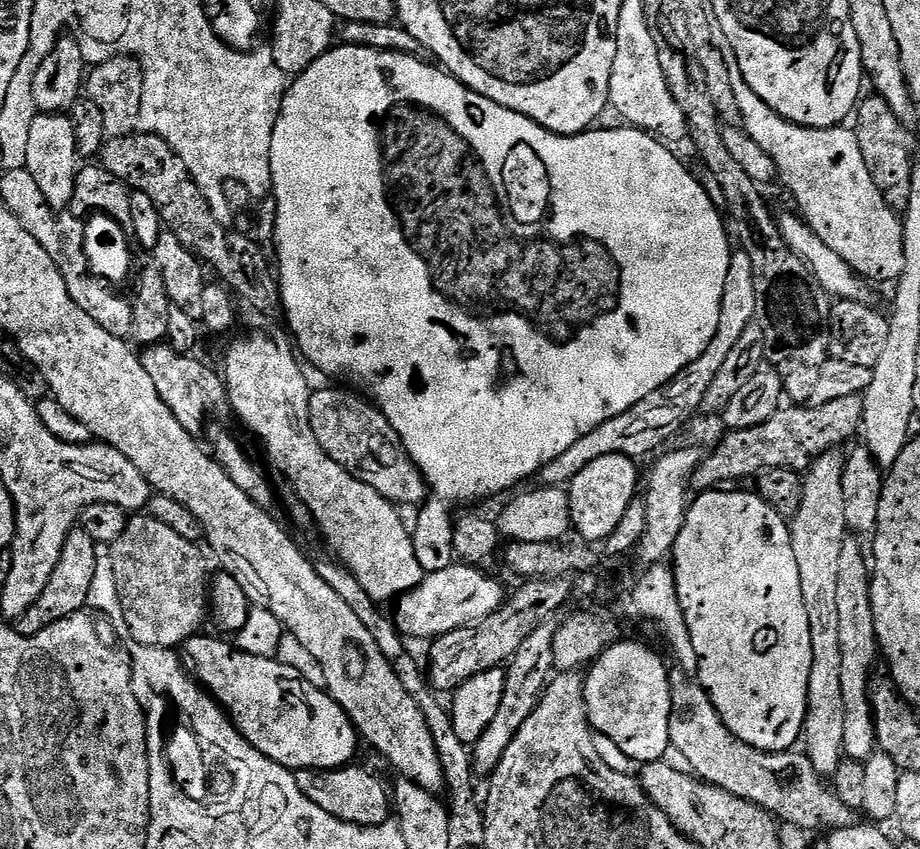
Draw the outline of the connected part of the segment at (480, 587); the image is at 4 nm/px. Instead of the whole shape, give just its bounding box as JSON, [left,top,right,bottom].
[396,562,506,640]

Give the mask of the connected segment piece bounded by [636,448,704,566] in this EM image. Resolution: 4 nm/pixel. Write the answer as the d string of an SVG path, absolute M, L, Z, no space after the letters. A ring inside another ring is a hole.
M671 449L664 455L650 472L643 500L646 508L646 527L639 535L636 554L639 554L643 565L655 565L663 561L676 544L677 536L685 524L688 509L688 483L697 465L704 457L703 449Z

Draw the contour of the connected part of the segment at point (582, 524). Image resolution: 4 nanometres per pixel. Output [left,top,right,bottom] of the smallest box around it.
[567,452,638,542]

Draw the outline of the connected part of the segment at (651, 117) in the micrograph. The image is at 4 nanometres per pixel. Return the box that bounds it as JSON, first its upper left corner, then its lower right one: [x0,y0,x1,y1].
[607,48,689,142]

